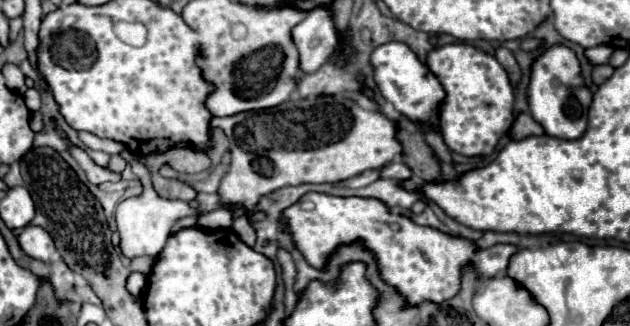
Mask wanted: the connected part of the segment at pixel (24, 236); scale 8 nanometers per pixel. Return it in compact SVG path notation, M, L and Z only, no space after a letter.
M28 225L26 229L22 229L18 241L20 241L20 247L26 255L46 261L46 263L50 261L50 255L54 251L54 243L52 243L52 237L48 235L48 231L44 231L42 227Z

